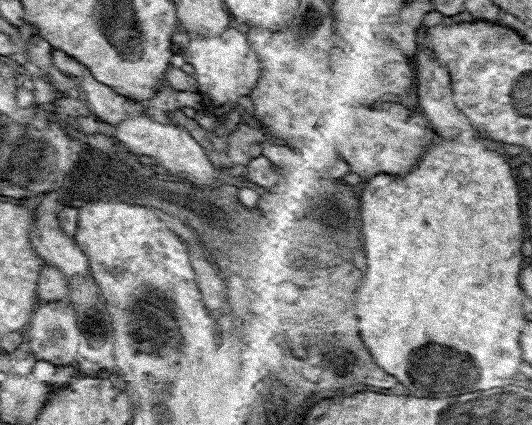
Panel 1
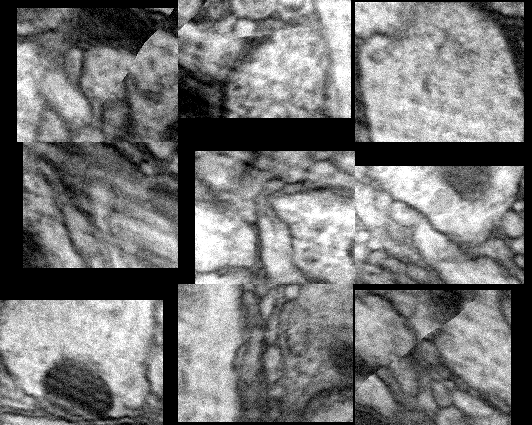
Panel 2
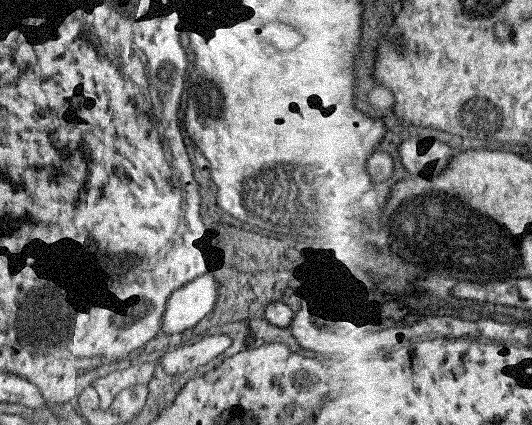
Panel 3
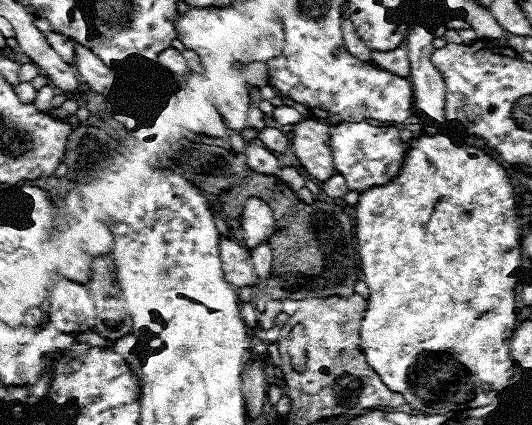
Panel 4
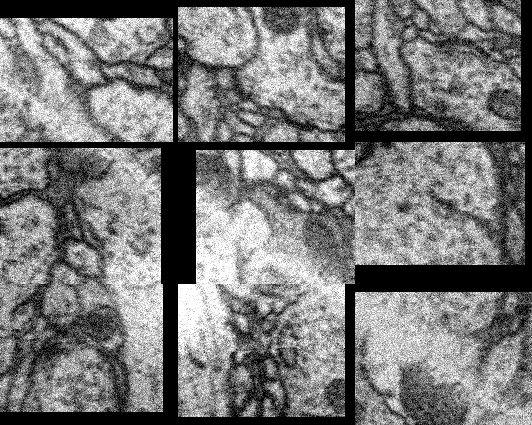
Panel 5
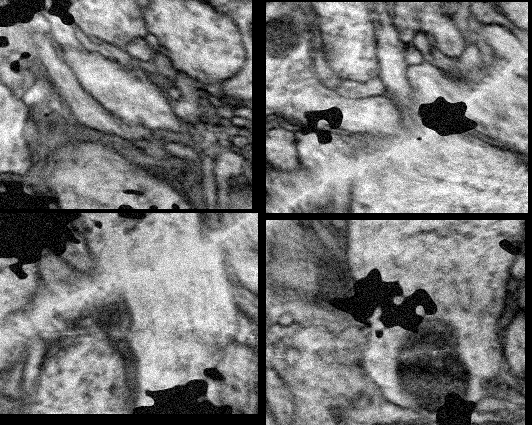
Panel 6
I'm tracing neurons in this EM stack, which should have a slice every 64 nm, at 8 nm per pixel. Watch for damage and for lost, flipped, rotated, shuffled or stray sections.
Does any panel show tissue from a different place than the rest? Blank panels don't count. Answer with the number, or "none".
3

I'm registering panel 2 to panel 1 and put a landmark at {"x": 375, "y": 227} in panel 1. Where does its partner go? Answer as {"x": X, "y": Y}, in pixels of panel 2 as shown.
{"x": 376, "y": 94}

